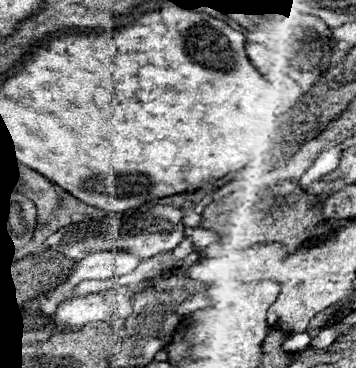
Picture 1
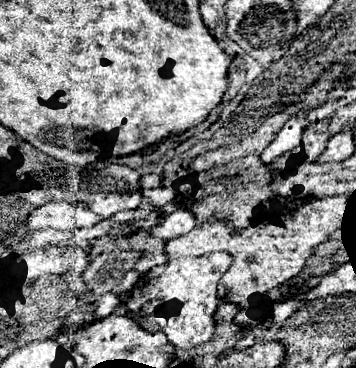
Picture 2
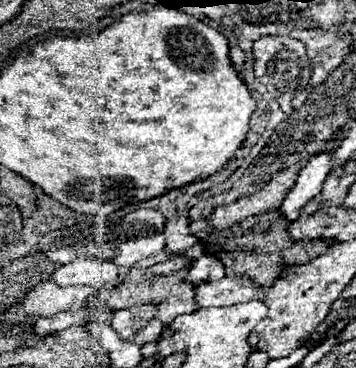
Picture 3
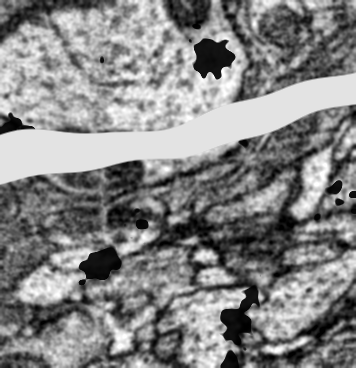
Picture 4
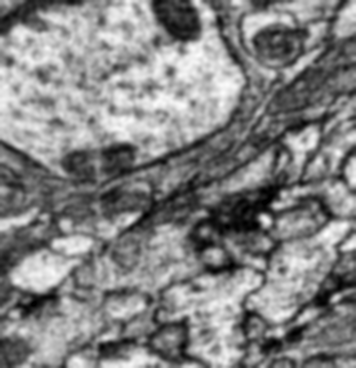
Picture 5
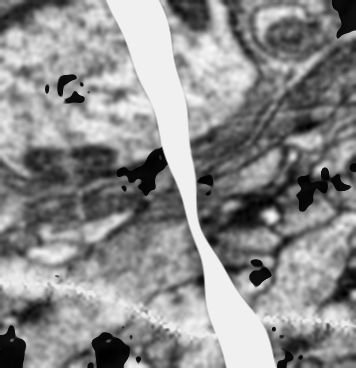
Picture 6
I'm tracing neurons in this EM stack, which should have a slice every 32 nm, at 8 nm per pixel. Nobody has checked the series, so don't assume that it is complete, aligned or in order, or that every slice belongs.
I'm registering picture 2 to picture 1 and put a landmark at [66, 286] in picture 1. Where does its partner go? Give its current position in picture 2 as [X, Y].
[25, 233]

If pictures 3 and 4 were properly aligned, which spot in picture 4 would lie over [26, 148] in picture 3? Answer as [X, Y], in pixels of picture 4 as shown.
[20, 100]

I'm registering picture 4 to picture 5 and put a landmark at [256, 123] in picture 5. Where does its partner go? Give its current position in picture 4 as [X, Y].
[264, 144]

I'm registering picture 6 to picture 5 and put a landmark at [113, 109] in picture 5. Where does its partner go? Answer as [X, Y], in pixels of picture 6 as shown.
[85, 113]

